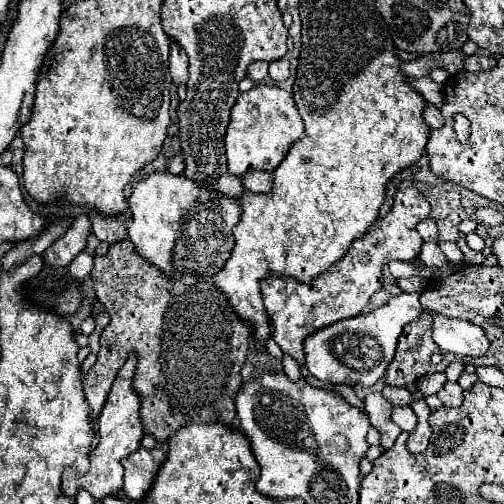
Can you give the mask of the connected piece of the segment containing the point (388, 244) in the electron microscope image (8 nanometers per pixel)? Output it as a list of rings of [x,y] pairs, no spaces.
[[[401,182],[391,212],[383,220],[375,222],[371,230],[365,234],[365,238],[353,242],[351,250],[343,260],[333,264],[325,274],[315,278],[311,284],[301,284],[293,278],[269,276],[263,282],[263,302],[273,322],[273,340],[279,344],[279,348],[287,356],[295,358],[299,366],[303,366],[303,342],[309,334],[339,320],[361,314],[371,294],[381,288],[381,266],[389,260],[413,262],[419,256],[423,240],[415,226],[421,220],[429,218],[429,212],[431,208],[423,194],[411,182]]]

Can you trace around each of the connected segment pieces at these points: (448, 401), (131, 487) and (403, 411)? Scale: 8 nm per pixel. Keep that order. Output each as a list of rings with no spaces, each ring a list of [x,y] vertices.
[[[447,382],[437,396],[443,400],[443,406],[447,408],[459,408],[463,404],[463,388],[453,382]]]
[[[139,448],[131,458],[123,460],[125,466],[125,494],[133,498],[135,502],[143,500],[143,494],[147,494],[147,486],[151,486],[151,478],[159,472],[159,462],[153,458],[151,450]]]
[[[409,406],[393,410],[391,420],[393,420],[403,432],[409,432],[409,434],[411,434],[411,432],[415,430],[415,426],[417,426],[417,418],[415,418],[415,414],[413,414],[413,410],[411,410]]]

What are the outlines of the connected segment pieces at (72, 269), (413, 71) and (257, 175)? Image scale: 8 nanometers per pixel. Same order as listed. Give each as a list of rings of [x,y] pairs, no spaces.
[[[81,252],[81,254],[69,264],[69,274],[71,274],[73,280],[81,282],[81,280],[85,280],[85,276],[89,276],[91,268],[93,268],[93,256],[87,254],[87,252]]]
[[[421,56],[417,60],[403,60],[401,62],[401,70],[407,78],[423,78],[423,76],[429,76],[431,68],[433,66],[441,66],[439,62],[427,58],[427,56]]]
[[[253,170],[253,172],[247,172],[243,178],[241,178],[245,190],[251,190],[251,192],[269,192],[271,186],[273,186],[273,172],[265,172],[265,170]]]

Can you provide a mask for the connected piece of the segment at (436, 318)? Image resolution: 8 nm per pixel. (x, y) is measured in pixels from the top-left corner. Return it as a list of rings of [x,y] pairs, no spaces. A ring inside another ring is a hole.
[[[433,314],[433,342],[441,350],[459,356],[485,356],[489,350],[489,340],[481,326],[467,320],[455,320],[441,314]]]

